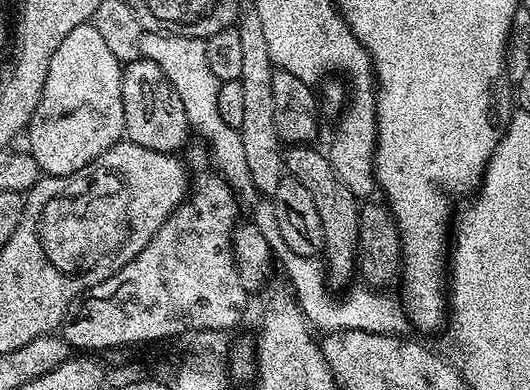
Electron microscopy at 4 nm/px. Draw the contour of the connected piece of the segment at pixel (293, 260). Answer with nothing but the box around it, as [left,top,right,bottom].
[285,253,407,335]

